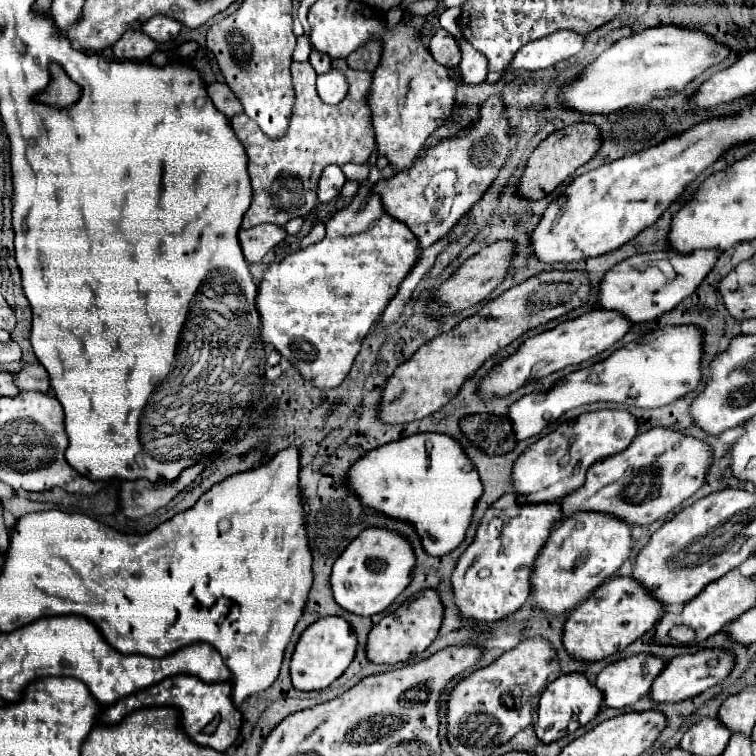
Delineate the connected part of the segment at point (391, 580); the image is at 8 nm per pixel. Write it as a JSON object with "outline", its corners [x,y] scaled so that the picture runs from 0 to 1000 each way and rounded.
{"outline":[[[487,698],[442,743],[437,762],[439,788],[463,812],[495,815],[513,804],[542,772],[548,743],[548,730],[537,712],[516,701]]]}

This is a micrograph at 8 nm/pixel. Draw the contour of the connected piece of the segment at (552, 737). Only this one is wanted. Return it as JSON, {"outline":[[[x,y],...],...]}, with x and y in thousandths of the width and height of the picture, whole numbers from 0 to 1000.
{"outline":[[[743,892],[733,902],[728,902],[714,921],[712,950],[706,955],[709,976],[720,984],[735,981],[757,971],[767,960],[778,958],[791,944],[794,934],[796,934],[796,918],[772,892]]]}

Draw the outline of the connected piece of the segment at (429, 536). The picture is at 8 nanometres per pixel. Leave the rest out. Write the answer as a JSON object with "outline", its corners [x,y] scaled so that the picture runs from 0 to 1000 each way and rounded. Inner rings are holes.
{"outline":[[[566,571],[481,601],[460,622],[460,648],[495,677],[548,696],[566,735],[587,735],[614,714],[627,669],[638,653],[638,638],[601,579]]]}

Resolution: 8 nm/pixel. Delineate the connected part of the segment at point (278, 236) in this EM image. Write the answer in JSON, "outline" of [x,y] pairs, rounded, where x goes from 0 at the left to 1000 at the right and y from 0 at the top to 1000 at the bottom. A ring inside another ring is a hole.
{"outline":[[[336,299],[336,302],[315,307],[323,341],[331,349],[344,347],[347,339],[376,315],[378,315],[378,304],[370,299]]]}

